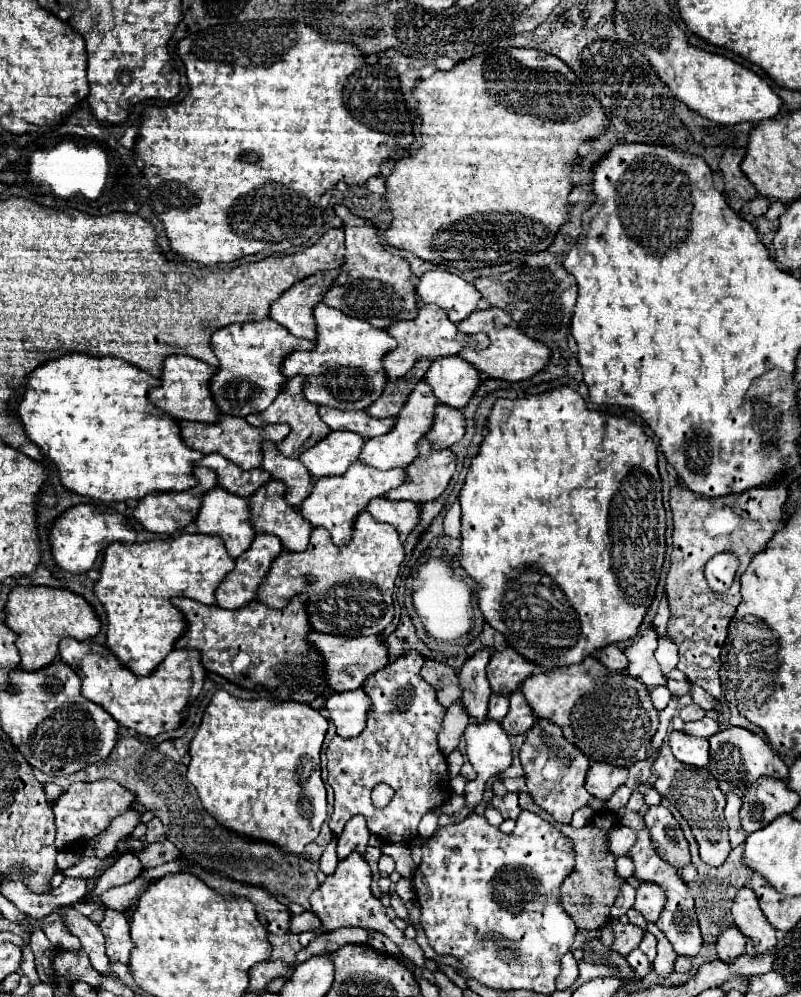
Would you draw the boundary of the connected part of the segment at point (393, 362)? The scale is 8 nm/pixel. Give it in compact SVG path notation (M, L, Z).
M427 304L423 308L419 308L419 314L415 320L403 320L403 322L395 322L389 330L387 330L393 338L397 338L399 346L397 350L393 350L391 354L387 354L387 358L383 358L383 366L387 372L389 382L395 382L397 378L403 378L413 364L419 358L443 358L443 356L455 356L459 354L463 348L487 348L489 346L489 336L487 334L463 334L457 330L457 326L447 318L447 312L441 310L435 304Z

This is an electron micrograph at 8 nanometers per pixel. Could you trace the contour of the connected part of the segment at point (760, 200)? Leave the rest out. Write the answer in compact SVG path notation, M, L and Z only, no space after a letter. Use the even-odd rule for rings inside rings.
M757 196L757 198L749 200L749 202L745 202L741 210L747 212L747 214L753 214L753 216L763 216L767 212L767 208L769 208L769 200L763 198L763 196Z

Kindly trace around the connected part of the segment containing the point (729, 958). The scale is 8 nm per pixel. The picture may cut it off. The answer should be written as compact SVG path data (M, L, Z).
M735 926L723 930L723 934L719 936L717 954L719 954L719 960L723 960L725 964L731 964L735 958L745 954L745 938L743 934L739 934Z

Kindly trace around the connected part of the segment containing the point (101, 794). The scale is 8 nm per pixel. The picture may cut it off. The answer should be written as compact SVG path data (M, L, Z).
M113 780L71 784L71 788L53 804L53 814L55 814L55 824L57 824L57 838L55 838L57 848L61 850L61 848L73 844L75 840L87 842L91 838L95 838L109 826L109 822L115 816L123 814L125 810L131 810L133 800L135 800L133 794Z

